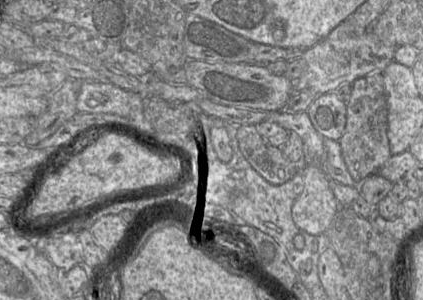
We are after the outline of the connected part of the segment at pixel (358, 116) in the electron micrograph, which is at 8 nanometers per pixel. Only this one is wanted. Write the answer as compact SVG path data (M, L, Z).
M381 72L355 80L349 101L346 103L346 126L339 140L343 160L357 186L377 171L391 157L388 131L388 108Z

